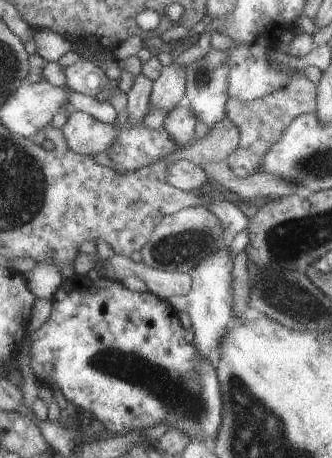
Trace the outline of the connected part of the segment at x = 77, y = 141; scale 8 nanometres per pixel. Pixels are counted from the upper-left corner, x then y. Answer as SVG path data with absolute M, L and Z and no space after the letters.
M70 112L60 130L66 146L82 156L104 152L118 134L118 130L114 130L110 124L102 124L86 112Z

